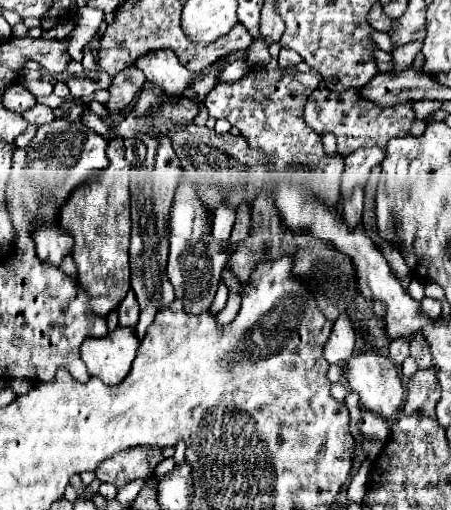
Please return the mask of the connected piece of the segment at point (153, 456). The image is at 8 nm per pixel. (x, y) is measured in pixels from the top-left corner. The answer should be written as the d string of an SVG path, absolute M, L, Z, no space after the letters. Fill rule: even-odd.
M127 450L115 454L115 458L103 460L95 474L101 482L121 488L137 478L151 476L161 460L161 450Z

